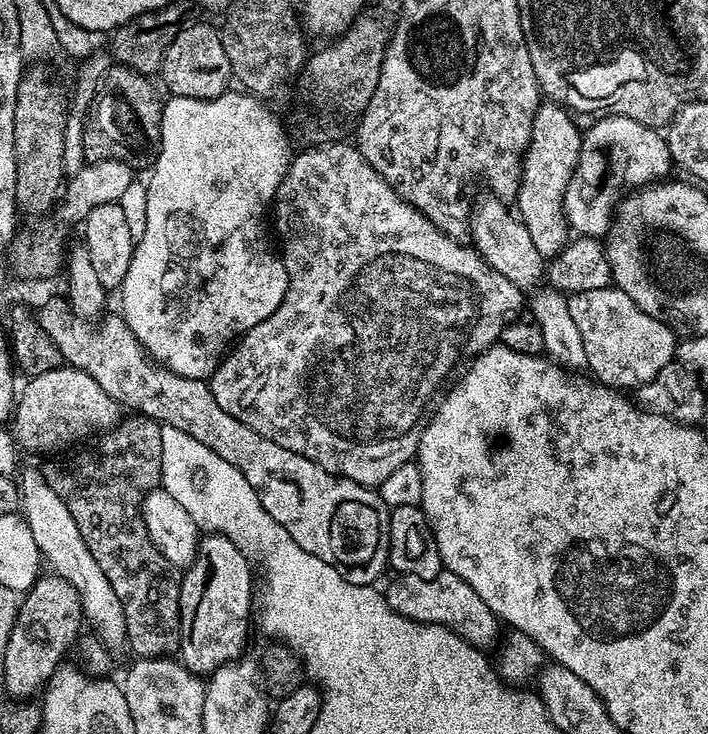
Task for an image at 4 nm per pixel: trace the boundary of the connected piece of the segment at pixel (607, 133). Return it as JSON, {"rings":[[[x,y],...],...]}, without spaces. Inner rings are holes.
{"rings":[[[604,114],[589,126],[580,141],[580,161],[564,195],[564,215],[580,234],[600,234],[614,219],[614,213],[629,190],[660,182],[673,167],[667,139],[657,129],[647,128],[629,116]]]}

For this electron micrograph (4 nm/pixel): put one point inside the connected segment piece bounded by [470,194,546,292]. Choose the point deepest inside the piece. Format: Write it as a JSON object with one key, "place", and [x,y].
{"place":[502,240]}

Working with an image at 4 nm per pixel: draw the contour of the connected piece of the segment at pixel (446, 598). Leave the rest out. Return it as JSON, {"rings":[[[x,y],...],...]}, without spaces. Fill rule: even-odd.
{"rings":[[[441,570],[437,576],[427,580],[417,576],[405,576],[403,574],[395,577],[389,588],[386,588],[386,599],[388,605],[398,614],[402,614],[411,620],[417,620],[423,624],[441,624],[443,628],[449,628],[454,634],[458,634],[466,641],[481,650],[488,647],[496,640],[496,635],[502,629],[501,621],[496,615],[470,590],[462,578],[458,578],[452,572]]]}

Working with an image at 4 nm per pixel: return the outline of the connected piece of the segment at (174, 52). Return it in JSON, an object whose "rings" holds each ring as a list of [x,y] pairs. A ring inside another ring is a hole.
{"rings":[[[206,22],[185,23],[174,42],[170,42],[158,76],[159,79],[164,79],[164,84],[172,96],[209,100],[229,91],[233,78],[230,58],[226,58],[220,41],[220,28]]]}

